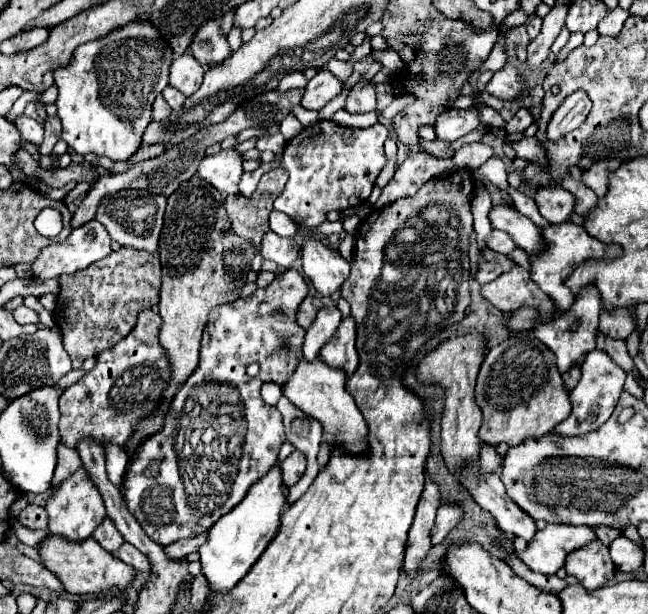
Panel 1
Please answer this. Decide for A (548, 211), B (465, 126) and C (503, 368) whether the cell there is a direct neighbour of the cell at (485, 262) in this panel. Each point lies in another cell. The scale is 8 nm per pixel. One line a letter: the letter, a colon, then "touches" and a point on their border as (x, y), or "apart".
A: apart
B: apart
C: apart

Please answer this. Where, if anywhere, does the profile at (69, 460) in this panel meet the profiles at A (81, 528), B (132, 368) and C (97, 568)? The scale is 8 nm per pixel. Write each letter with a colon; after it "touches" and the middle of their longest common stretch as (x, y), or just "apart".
A: touches (67, 476)
B: touches (66, 445)
C: apart

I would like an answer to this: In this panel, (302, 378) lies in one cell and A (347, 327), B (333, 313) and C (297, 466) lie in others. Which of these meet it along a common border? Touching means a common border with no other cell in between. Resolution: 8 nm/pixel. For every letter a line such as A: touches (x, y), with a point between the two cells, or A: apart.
A: touches (332, 365)
B: touches (308, 359)
C: apart

